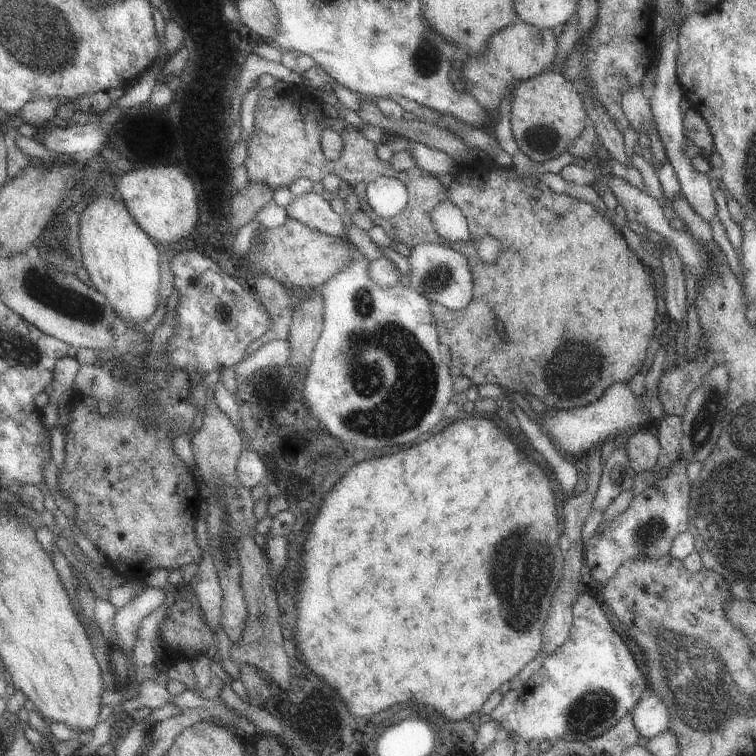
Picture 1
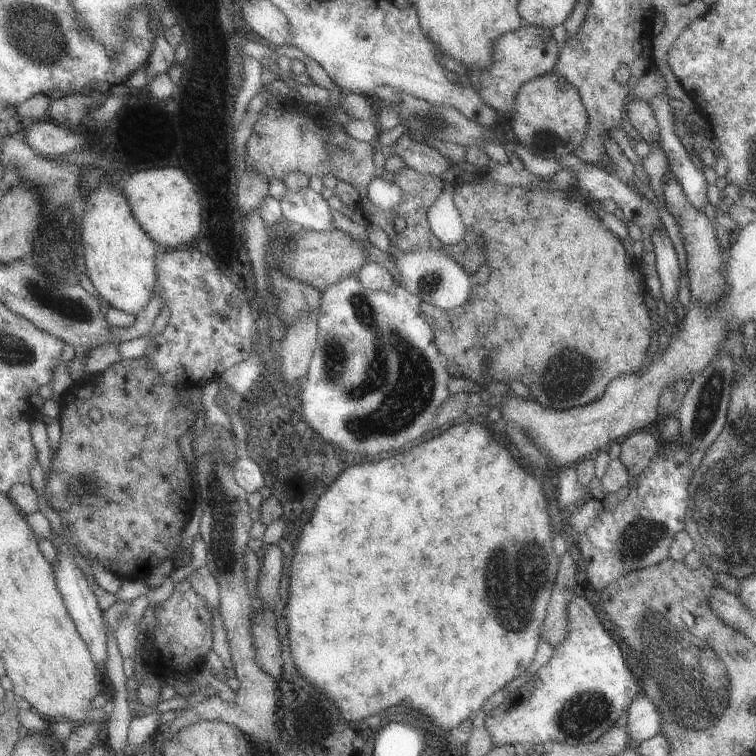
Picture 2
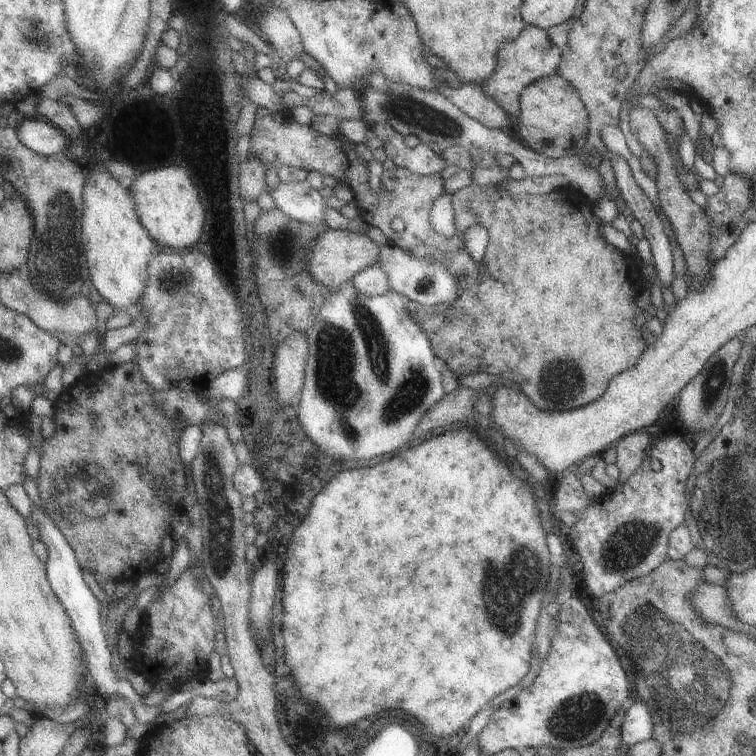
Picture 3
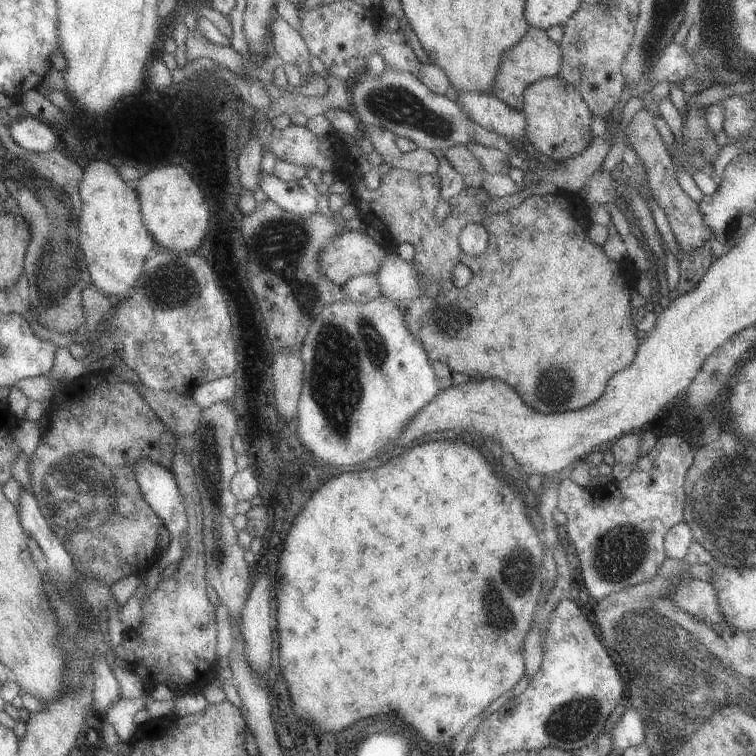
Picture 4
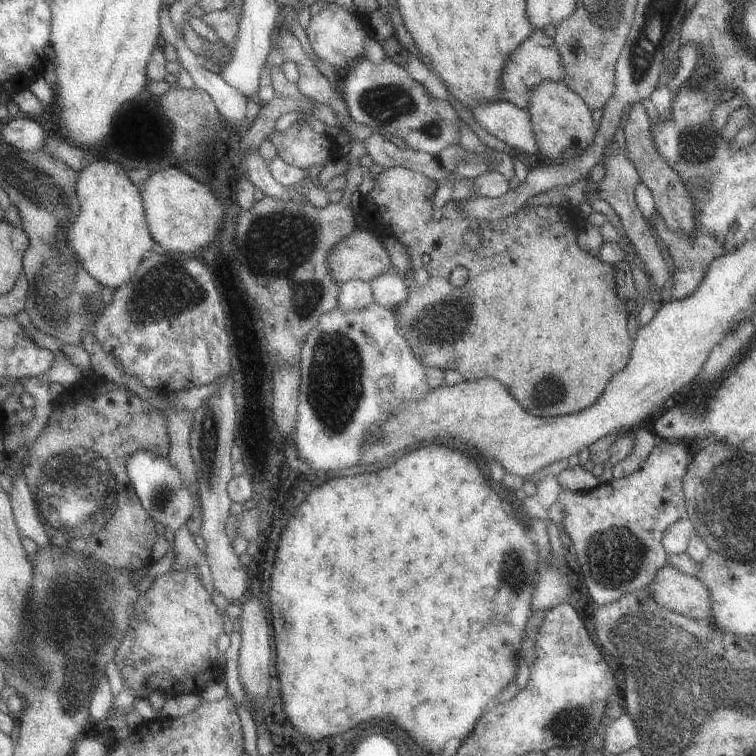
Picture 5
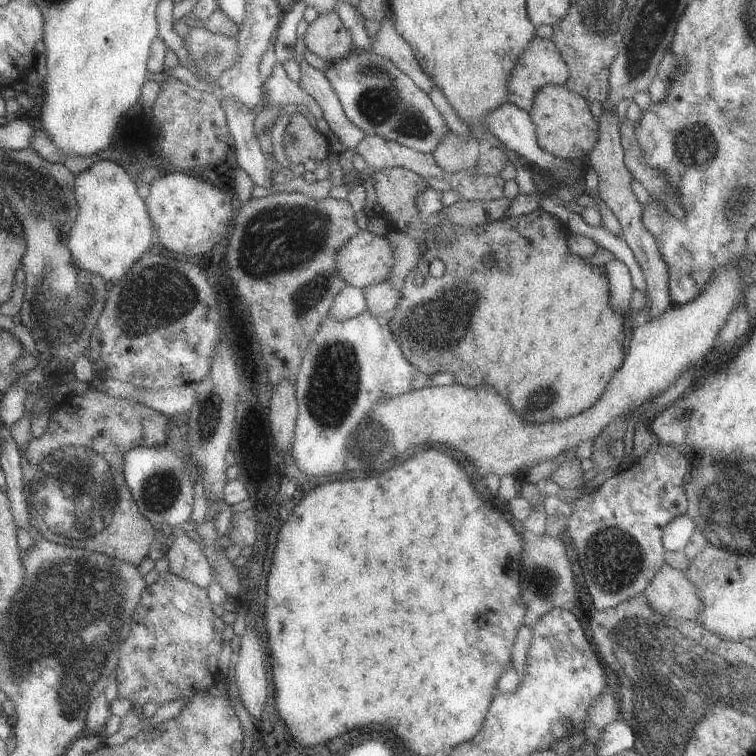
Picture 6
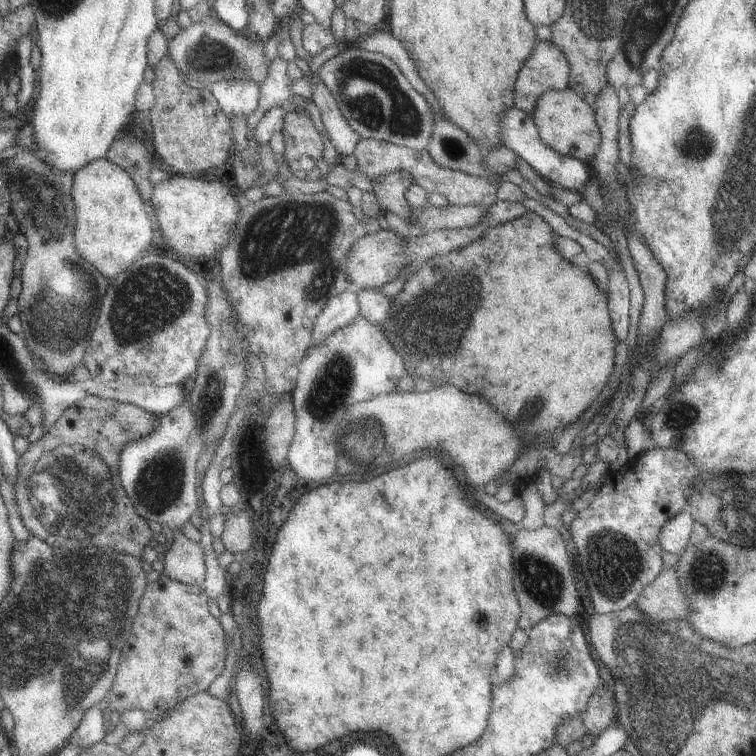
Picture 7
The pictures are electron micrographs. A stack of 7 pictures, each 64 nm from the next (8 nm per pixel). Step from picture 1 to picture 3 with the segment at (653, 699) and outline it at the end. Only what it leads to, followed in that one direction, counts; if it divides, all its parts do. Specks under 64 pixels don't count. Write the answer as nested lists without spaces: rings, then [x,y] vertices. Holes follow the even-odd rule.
[[[631,700],[622,710],[619,727],[621,744],[631,746],[652,738],[652,722],[647,707],[637,700]]]

